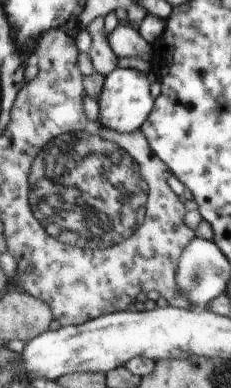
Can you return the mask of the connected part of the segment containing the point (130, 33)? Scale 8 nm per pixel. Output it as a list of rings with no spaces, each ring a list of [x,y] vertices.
[[[117,25],[108,34],[108,43],[117,58],[135,58],[153,52],[153,43],[145,40],[131,25]]]

